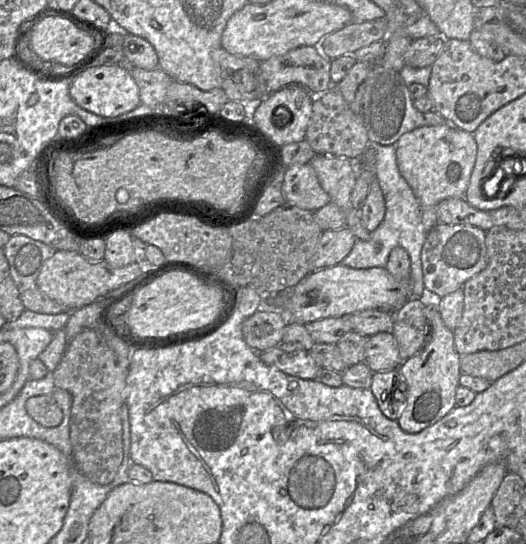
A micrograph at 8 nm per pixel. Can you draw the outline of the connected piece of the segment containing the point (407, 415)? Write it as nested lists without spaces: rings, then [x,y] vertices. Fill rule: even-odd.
[[[431,297],[426,308],[430,323],[429,338],[420,352],[403,360],[399,366],[406,394],[402,412],[397,419],[401,429],[407,433],[418,433],[436,423],[456,406],[455,395],[459,385],[460,355],[455,349],[453,331],[446,327]]]

